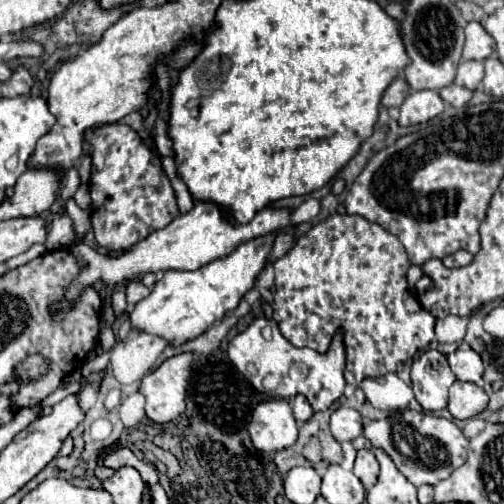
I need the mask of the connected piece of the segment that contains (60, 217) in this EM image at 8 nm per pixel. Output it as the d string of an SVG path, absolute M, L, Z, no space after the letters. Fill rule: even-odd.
M57 214L55 220L51 222L51 230L47 234L47 250L59 250L65 246L71 246L71 242L75 240L75 232L73 232L73 224L71 218L67 214Z

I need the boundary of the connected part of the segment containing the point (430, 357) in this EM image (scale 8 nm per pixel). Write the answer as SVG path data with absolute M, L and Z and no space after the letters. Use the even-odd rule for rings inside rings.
M427 350L413 362L411 382L417 402L431 412L447 408L447 390L455 382L447 358L437 350Z

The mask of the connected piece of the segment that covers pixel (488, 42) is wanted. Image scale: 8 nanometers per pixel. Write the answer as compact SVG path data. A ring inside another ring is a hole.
M469 22L465 26L465 48L463 58L465 60L487 60L495 52L495 40L487 34L487 30L479 22Z

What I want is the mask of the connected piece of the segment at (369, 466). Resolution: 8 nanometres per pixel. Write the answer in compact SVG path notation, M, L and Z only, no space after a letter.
M359 450L355 460L355 476L361 480L365 490L369 490L379 476L379 462L371 450Z

